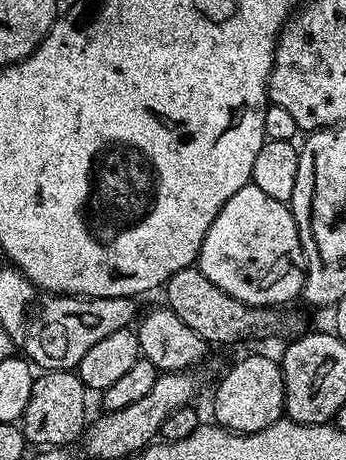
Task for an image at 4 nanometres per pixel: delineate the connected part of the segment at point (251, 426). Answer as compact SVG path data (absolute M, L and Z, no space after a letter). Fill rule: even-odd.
M247 355L239 359L223 375L223 380L215 387L214 422L239 435L257 433L269 429L278 419L284 418L285 381L283 368L267 355Z

